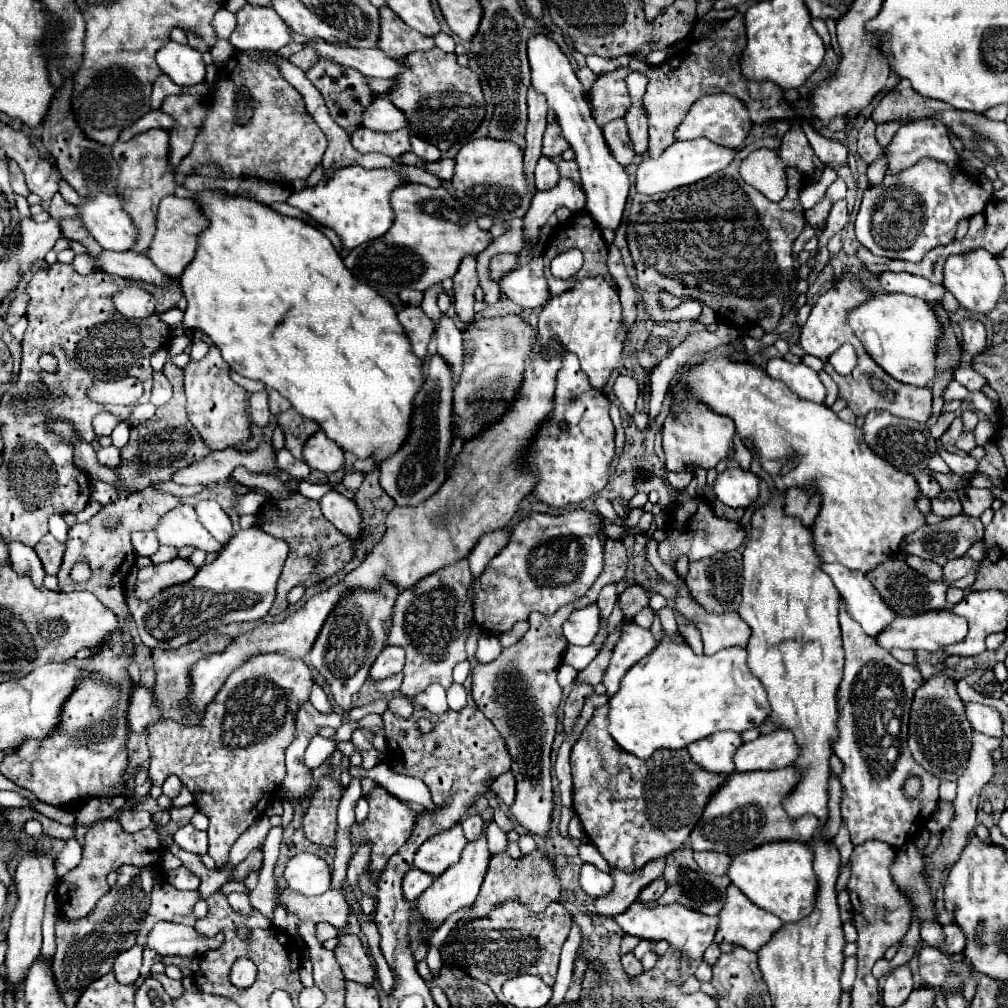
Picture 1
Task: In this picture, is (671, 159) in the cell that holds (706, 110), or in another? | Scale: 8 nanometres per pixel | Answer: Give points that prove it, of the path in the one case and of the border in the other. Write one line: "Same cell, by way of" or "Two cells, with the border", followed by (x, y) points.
Two cells, with the border (677, 141), (690, 141), (706, 137), (716, 144), (737, 150)

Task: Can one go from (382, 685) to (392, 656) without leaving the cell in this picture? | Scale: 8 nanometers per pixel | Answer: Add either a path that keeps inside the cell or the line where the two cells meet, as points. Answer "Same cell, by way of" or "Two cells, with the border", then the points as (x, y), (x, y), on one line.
Two cells, with the border (376, 681), (389, 678), (390, 676), (395, 676), (396, 674), (402, 672)

